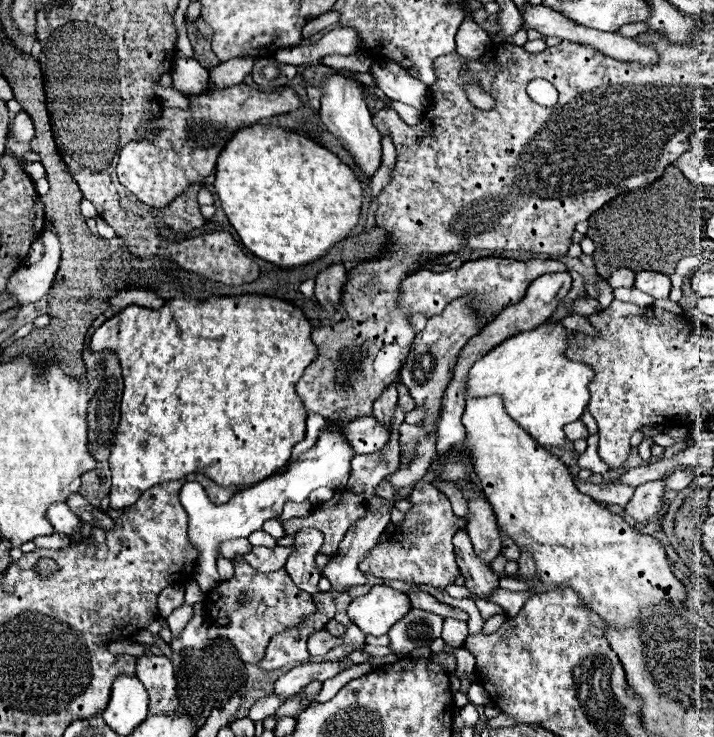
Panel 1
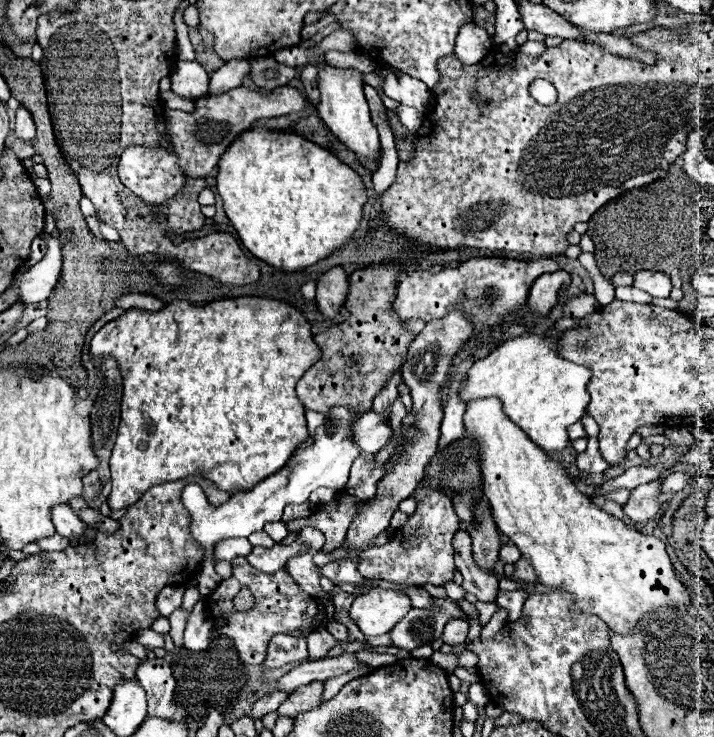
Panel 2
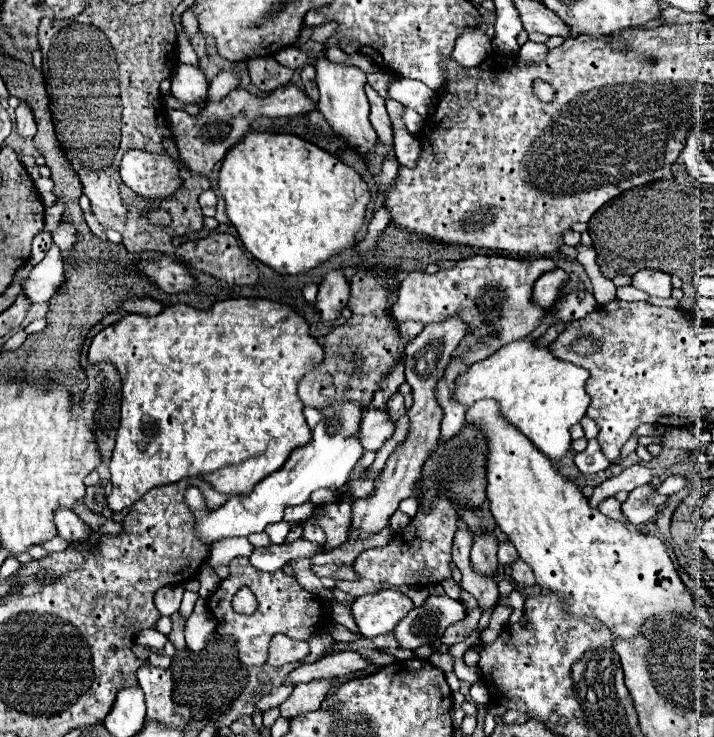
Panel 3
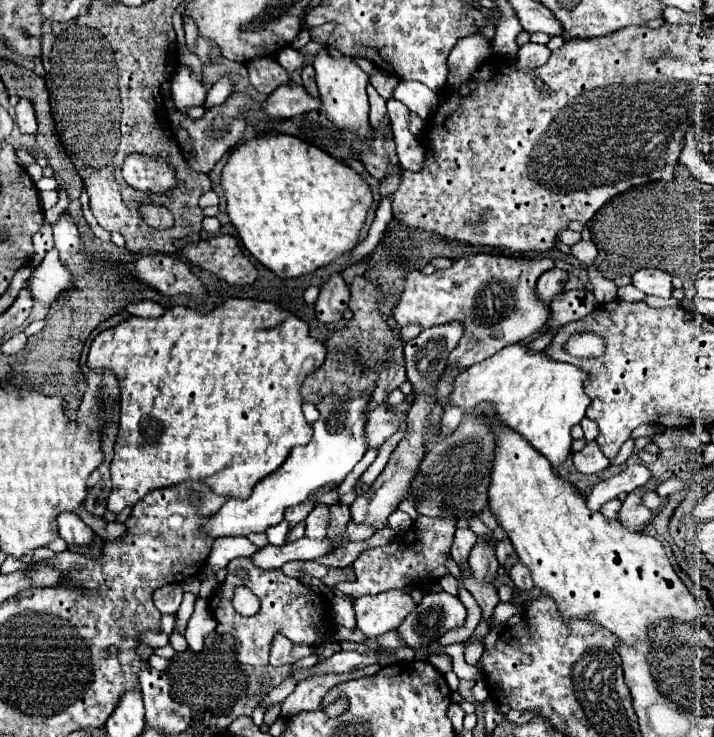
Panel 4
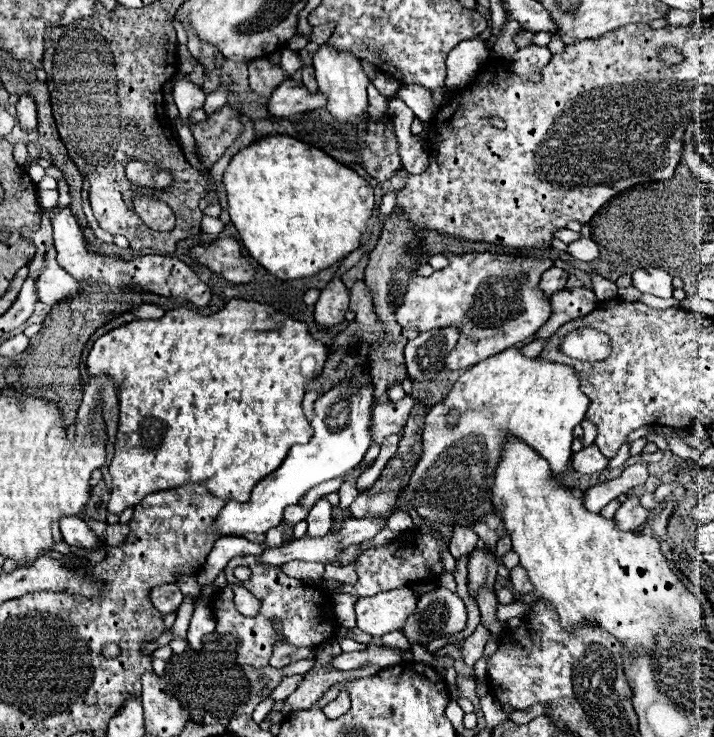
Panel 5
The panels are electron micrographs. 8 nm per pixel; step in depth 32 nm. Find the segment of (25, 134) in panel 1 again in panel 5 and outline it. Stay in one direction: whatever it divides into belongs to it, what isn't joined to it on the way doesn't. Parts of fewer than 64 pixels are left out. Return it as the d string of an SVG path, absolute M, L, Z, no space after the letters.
M22 96L16 104L16 112L18 112L18 122L20 122L22 130L36 130L36 104L34 104L34 98Z

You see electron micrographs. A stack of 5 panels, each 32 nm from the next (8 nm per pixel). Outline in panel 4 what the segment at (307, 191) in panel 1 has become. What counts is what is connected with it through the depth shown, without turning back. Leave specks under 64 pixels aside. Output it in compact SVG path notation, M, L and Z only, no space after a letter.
M260 134L238 146L228 156L220 176L220 188L226 196L230 222L238 230L244 248L280 278L310 274L352 250L358 244L358 232L362 230L372 204L370 186L352 168L330 154L324 154L320 148L286 134Z

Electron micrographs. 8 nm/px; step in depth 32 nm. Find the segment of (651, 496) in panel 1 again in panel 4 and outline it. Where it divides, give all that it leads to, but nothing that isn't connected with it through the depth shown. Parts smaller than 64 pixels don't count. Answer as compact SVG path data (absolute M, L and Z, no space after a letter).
M638 488L638 490L632 490L628 494L628 498L622 502L622 508L620 508L620 522L626 526L626 528L634 528L634 526L644 526L650 522L650 518L654 516L654 510L646 508L642 504L642 498L648 490L646 488Z

